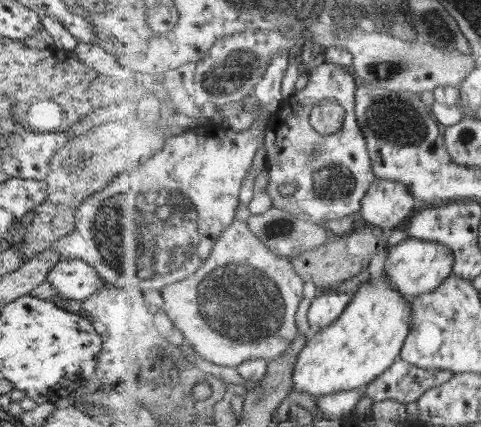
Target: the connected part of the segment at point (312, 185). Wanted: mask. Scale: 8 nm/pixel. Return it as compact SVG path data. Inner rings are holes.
M324 62L310 69L310 79L301 91L280 102L278 111L269 119L265 137L269 177L263 187L273 198L274 208L290 210L320 225L340 220L343 216L356 216L356 212L360 212L362 199L377 179L355 113L355 96L360 85L361 82L348 72L346 66ZM326 100L344 106L346 120L340 132L332 136L314 136L310 112ZM285 184L292 184L294 192L283 195L281 188Z

